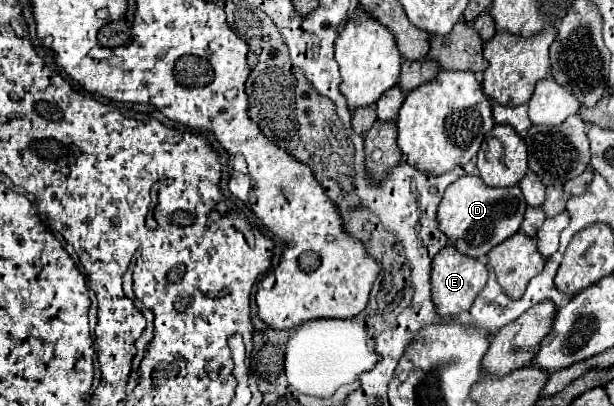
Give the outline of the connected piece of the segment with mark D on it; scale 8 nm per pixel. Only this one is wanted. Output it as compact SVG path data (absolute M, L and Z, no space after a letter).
M462 176L446 188L436 216L440 232L450 240L456 250L470 258L484 260L494 246L520 230L524 210L526 202L518 186L490 188L484 186L478 176Z

